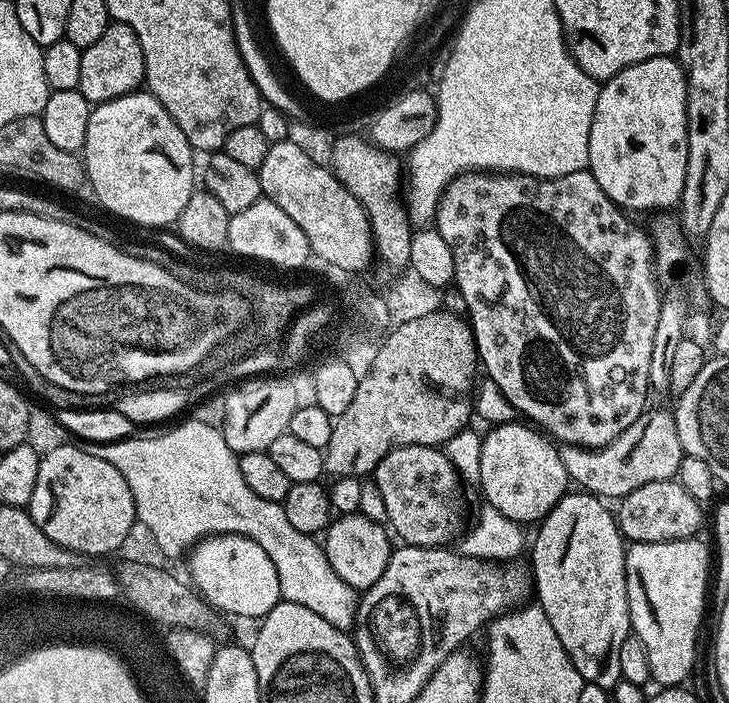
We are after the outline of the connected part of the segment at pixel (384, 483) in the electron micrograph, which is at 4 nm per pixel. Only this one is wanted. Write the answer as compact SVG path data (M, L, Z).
M431 444L392 448L378 462L374 483L382 490L382 499L386 502L387 523L404 544L435 548L449 543L456 520L456 503L460 500L458 486L462 482L447 451Z

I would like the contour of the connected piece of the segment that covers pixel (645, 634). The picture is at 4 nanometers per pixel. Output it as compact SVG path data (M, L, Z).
M689 538L687 540L667 540L657 544L637 544L635 542L627 545L624 553L624 569L626 570L626 594L628 595L628 609L630 610L630 622L632 632L646 646L646 654L650 658L650 670L652 680L660 686L680 686L685 683L684 679L692 672L696 664L696 635L700 632L700 619L704 616L704 595L710 592L710 564L708 568L708 548L700 541L700 538Z

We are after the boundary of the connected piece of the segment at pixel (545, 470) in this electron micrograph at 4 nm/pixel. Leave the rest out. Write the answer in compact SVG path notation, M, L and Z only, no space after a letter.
M520 423L498 424L483 433L478 485L491 507L516 524L529 526L547 516L569 491L570 481L566 466L562 466L559 447L543 431Z

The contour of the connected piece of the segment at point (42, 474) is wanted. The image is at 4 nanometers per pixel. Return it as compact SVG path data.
M67 442L41 455L38 466L38 478L34 482L34 494L26 506L32 521L58 546L80 552L86 558L92 556L108 556L116 552L124 544L124 539L132 532L132 523L137 523L136 503L132 497L126 478L106 458L98 458L90 454L76 442Z

